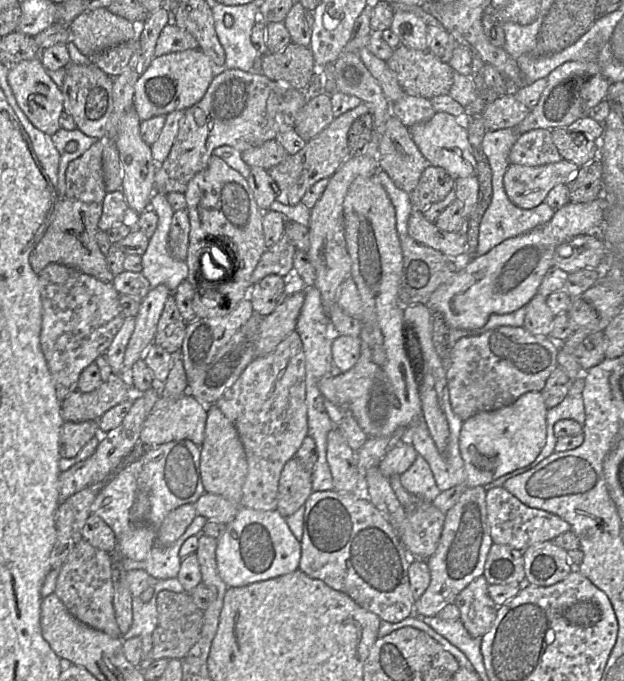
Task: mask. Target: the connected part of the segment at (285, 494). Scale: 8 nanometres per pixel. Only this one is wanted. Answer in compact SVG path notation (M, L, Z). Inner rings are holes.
M293 457L284 465L280 475L276 510L287 518L304 505L312 492L312 473L307 472L300 462Z

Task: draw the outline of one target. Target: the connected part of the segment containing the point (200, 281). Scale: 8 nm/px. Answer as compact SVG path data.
M214 239L205 240L206 247L203 247L199 252L196 252L195 261L191 268L190 280L194 290L197 291L198 289L199 294L208 305L217 306L219 309L225 309L231 305L232 296L219 289L219 280L206 280L202 273L202 256L204 253L210 252L210 246L216 245L213 243L214 241Z

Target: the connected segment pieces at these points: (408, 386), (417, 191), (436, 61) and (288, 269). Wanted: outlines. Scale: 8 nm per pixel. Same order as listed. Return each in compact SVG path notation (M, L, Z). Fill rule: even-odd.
M376 174L374 176L359 176L350 185L344 199L344 229L345 240L348 253L352 261L351 277L354 280L362 301L362 314L359 317L361 322L360 339L360 355L356 364L345 372L335 370L335 374L324 376L318 383L318 387L326 400L333 403L336 407L345 413L352 415L360 428L368 437L384 437L393 434L398 429L408 429L413 423L421 419L421 400L420 400L420 374L415 371L415 359L411 361L407 353L407 345L410 343L409 335L406 332L406 323L404 321L404 305L399 301L398 291L400 279L403 269L403 254L401 249L400 238L396 229L396 212L395 207L386 192L383 185L378 180Z
M428 165L410 193L414 209L424 211L430 205L443 200L455 187L455 179L443 168Z
M400 45L386 63L406 94L431 99L452 87L454 70L428 50Z
M284 234L275 245L266 248L260 257L251 275L251 284L270 274L277 274L284 278L294 274L293 260L296 251L291 240Z

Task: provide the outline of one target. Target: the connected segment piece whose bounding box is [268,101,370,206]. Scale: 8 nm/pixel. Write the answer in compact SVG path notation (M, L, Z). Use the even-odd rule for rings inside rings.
M361 102L357 107L343 113L317 136L308 141L303 149L288 157L268 170L278 186L276 200L285 205L297 205L307 190L323 178L330 178L349 157L348 133L353 122L360 116L369 113L367 103Z

